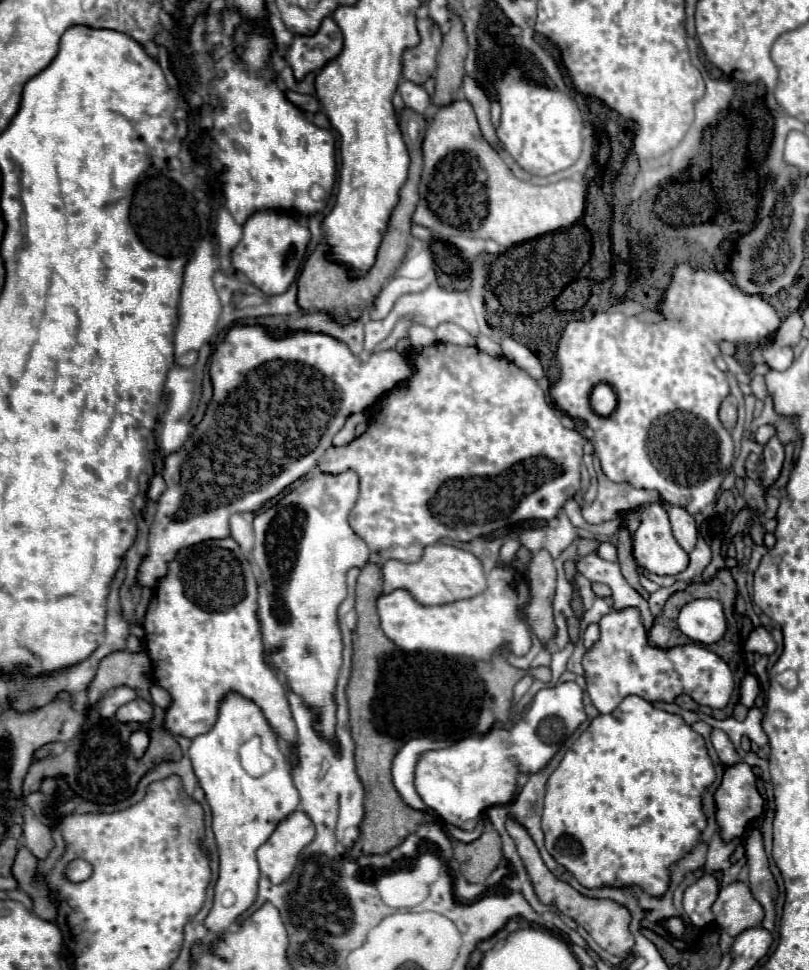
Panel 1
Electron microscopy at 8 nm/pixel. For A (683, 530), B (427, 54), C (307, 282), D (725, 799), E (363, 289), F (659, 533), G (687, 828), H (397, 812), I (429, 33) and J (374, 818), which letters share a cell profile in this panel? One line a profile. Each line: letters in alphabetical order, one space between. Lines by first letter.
A
B I
C E
D
F
G
H J

